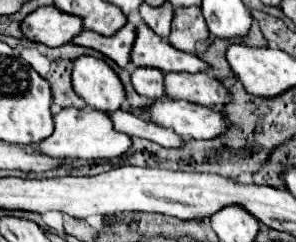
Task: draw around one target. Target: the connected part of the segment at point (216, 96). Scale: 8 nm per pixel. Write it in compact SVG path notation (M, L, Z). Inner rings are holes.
M167 72L165 74L165 94L175 100L197 102L201 106L225 104L227 90L221 86L217 78L207 72Z

